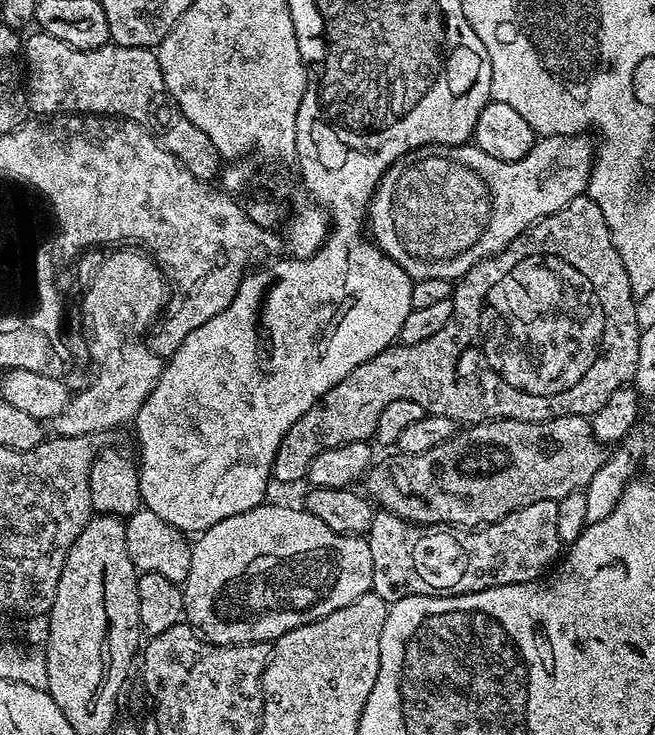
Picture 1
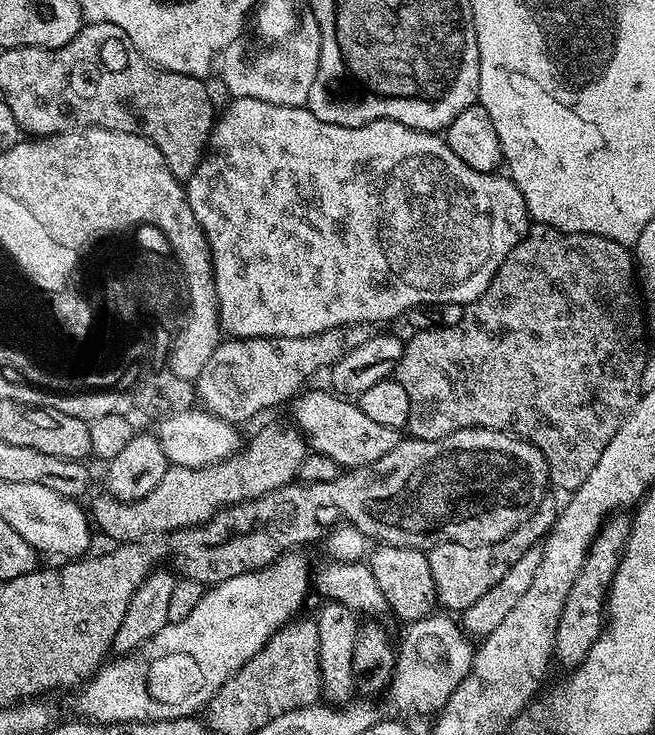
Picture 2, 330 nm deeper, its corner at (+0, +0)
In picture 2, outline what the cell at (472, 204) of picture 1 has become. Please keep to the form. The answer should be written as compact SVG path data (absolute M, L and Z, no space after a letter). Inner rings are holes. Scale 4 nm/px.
M241 96L233 99L231 102L233 104L225 112L221 111L218 119L213 123L212 133L208 139L208 147L204 157L200 159L198 170L194 170L192 177L186 181L190 210L194 210L194 218L198 218L198 222L206 234L208 245L212 251L212 273L216 279L216 297L218 298L218 306L220 307L220 331L225 337L235 339L262 339L264 337L280 337L282 339L302 338L303 336L316 335L331 328L354 323L376 326L379 320L392 320L399 312L400 315L406 314L414 306L418 306L419 304L462 304L467 306L481 296L486 290L486 286L490 286L490 282L494 278L498 266L502 266L506 254L510 254L510 250L514 250L514 246L529 230L530 217L528 215L528 207L524 201L524 195L520 193L515 182L504 174L470 170L470 166L466 166L466 162L462 162L462 158L458 158L458 154L454 154L454 150L450 150L450 146L439 135L430 132L420 132L417 128L408 128L406 125L399 124L393 120L375 120L357 128L327 124L318 118L314 118L314 114L306 106L302 108L278 106L277 104L262 102L258 98L250 98L249 96Z

